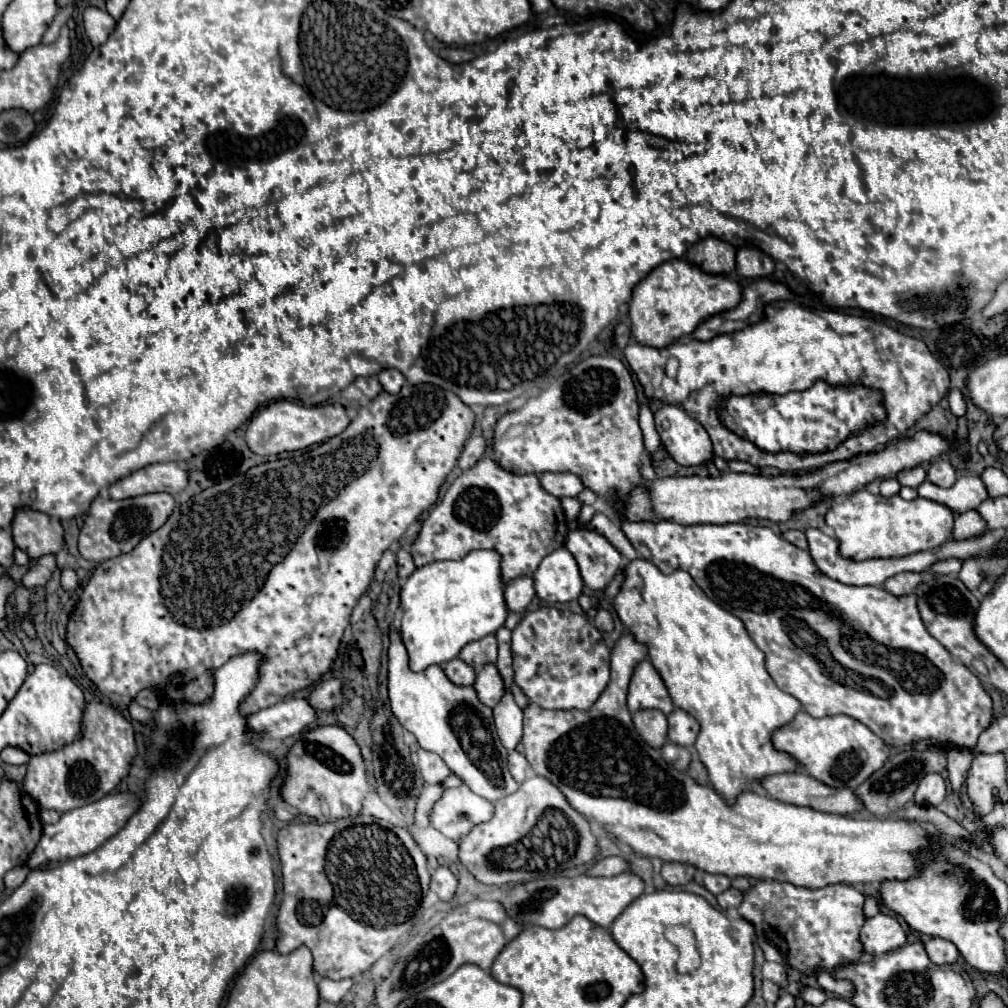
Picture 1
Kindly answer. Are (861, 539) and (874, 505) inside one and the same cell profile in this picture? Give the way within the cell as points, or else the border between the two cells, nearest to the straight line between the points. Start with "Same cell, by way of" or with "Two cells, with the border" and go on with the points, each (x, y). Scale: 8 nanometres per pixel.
Same cell, by way of (867, 522)

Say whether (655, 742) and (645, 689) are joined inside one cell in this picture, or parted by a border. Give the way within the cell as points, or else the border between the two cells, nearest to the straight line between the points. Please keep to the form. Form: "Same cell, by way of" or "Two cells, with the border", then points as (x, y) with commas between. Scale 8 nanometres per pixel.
Two cells, with the border (632, 713), (638, 712), (640, 709), (657, 709), (663, 712), (663, 714), (666, 714), (667, 716)

